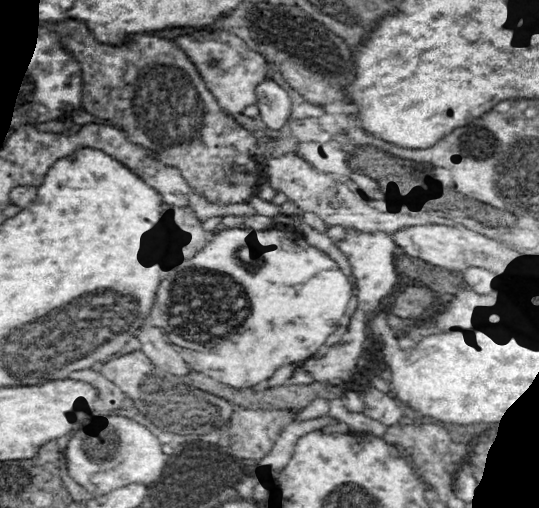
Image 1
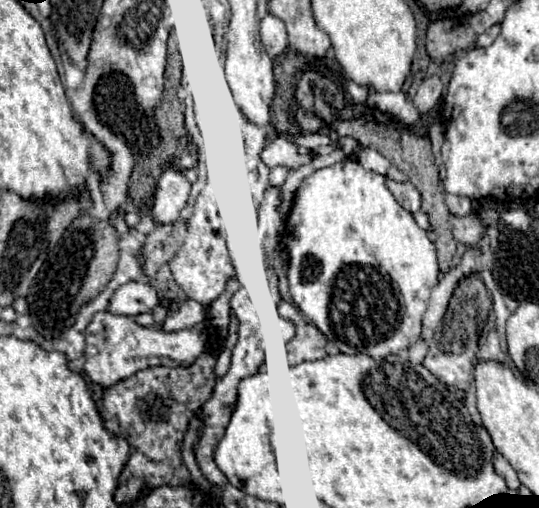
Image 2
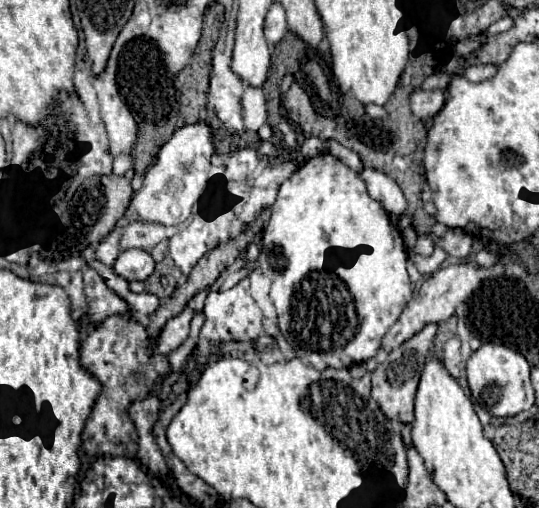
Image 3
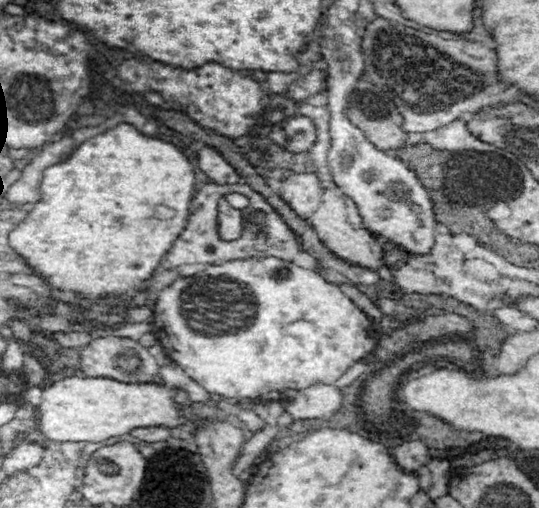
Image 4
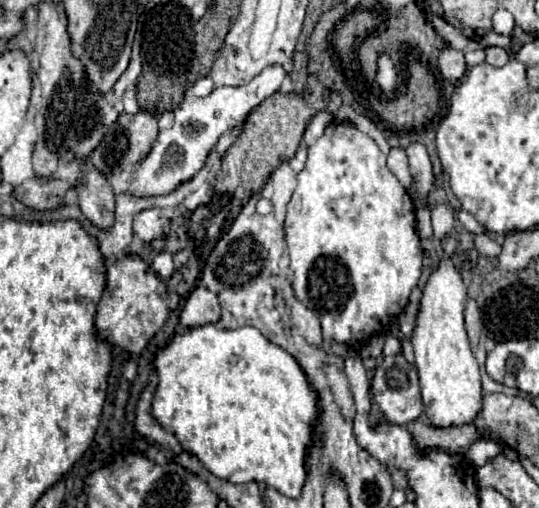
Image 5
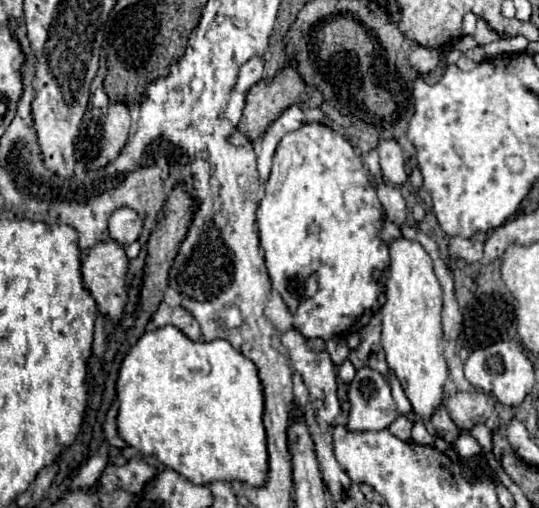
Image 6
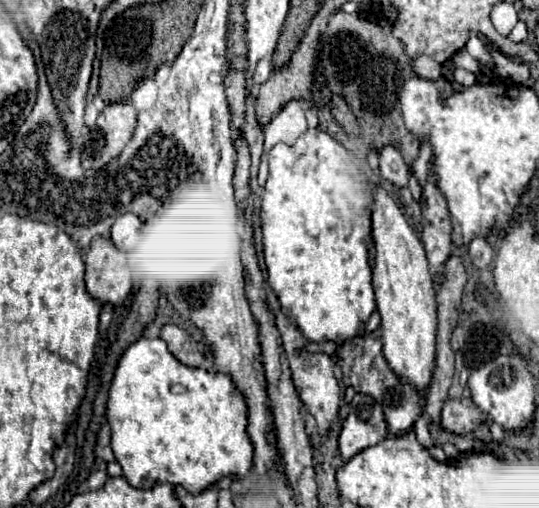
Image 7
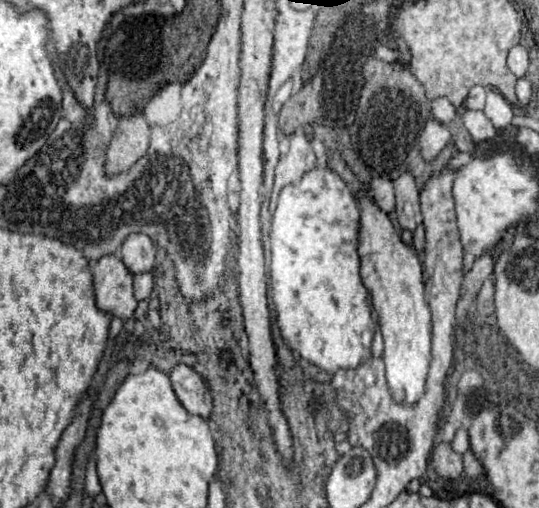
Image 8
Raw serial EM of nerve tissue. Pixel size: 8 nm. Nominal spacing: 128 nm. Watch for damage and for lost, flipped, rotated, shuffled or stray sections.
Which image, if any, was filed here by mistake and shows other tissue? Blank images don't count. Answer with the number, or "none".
none

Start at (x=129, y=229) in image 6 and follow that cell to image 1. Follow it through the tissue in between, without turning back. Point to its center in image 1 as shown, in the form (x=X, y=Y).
(x=274, y=106)

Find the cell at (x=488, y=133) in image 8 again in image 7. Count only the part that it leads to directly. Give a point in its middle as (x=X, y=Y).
(x=463, y=79)

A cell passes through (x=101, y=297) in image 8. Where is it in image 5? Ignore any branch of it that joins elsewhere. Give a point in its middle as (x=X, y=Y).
(x=131, y=311)

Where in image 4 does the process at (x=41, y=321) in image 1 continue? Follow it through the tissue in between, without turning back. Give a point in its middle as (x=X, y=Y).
(x=93, y=233)

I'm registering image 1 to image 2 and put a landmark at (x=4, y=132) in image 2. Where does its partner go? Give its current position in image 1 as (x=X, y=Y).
(x=474, y=31)

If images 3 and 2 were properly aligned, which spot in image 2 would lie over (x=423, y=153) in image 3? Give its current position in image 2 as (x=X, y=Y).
(x=435, y=132)

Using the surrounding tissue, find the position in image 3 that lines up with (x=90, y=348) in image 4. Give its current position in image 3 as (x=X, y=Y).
(x=386, y=427)

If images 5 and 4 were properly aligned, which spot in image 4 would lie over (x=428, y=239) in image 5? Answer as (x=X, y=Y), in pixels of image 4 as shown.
(x=249, y=408)

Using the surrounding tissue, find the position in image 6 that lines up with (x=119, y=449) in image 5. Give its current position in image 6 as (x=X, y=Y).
(x=95, y=458)

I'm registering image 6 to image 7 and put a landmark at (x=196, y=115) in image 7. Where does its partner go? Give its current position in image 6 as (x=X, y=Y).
(x=198, y=101)

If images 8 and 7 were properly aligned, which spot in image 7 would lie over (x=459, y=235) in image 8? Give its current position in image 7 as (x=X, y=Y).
(x=453, y=190)

